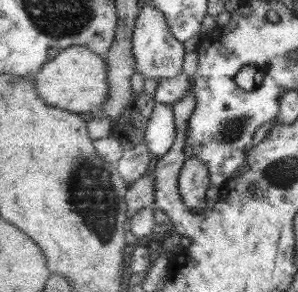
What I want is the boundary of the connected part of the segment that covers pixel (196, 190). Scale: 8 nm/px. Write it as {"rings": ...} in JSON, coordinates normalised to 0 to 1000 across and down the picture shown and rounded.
{"rings":[[[628,541],[601,610],[601,647],[621,702],[631,702],[641,723],[678,723],[705,702],[695,647],[708,634],[701,568],[681,545]]]}

